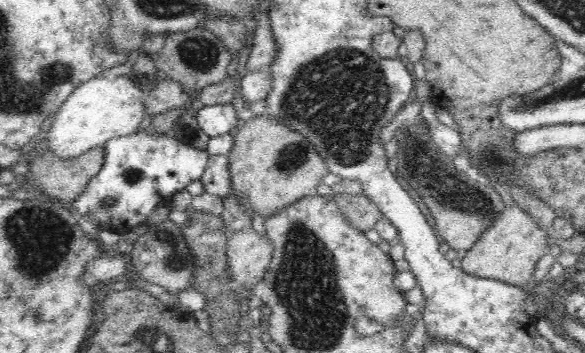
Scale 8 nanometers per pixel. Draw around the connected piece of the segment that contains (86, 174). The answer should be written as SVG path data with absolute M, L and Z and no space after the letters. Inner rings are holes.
M105 147L83 153L72 159L59 160L52 151L45 150L42 154L35 155L29 167L31 175L32 191L43 192L51 199L56 199L70 204L77 199L81 192L90 183L90 180L99 173L105 161Z

